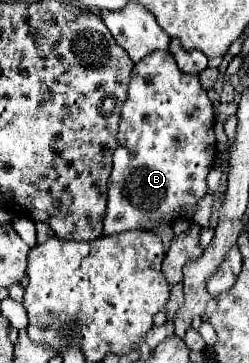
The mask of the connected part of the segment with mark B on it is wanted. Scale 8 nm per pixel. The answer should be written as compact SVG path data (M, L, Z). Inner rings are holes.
M152 52L134 64L130 74L128 98L122 106L118 128L118 146L114 150L114 166L108 182L108 208L104 218L104 234L120 234L134 228L156 230L158 222L180 208L190 208L208 194L206 176L216 156L212 102L200 86L198 76L178 70L170 52Z

